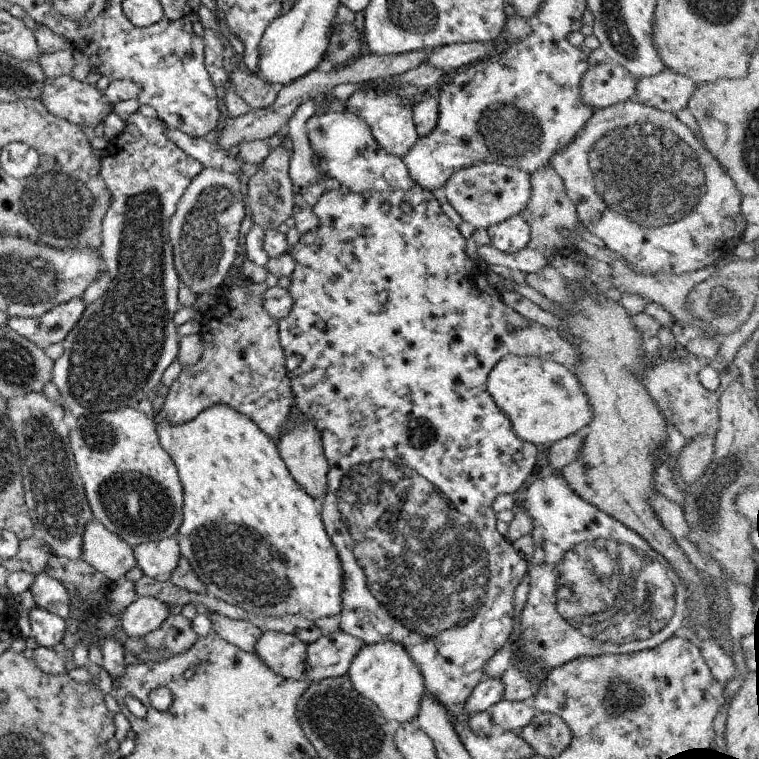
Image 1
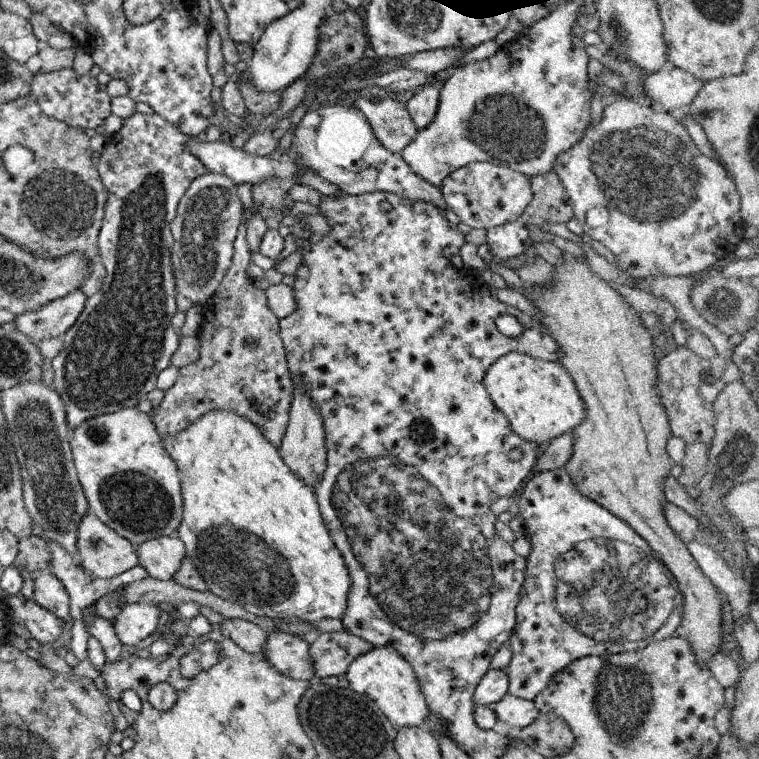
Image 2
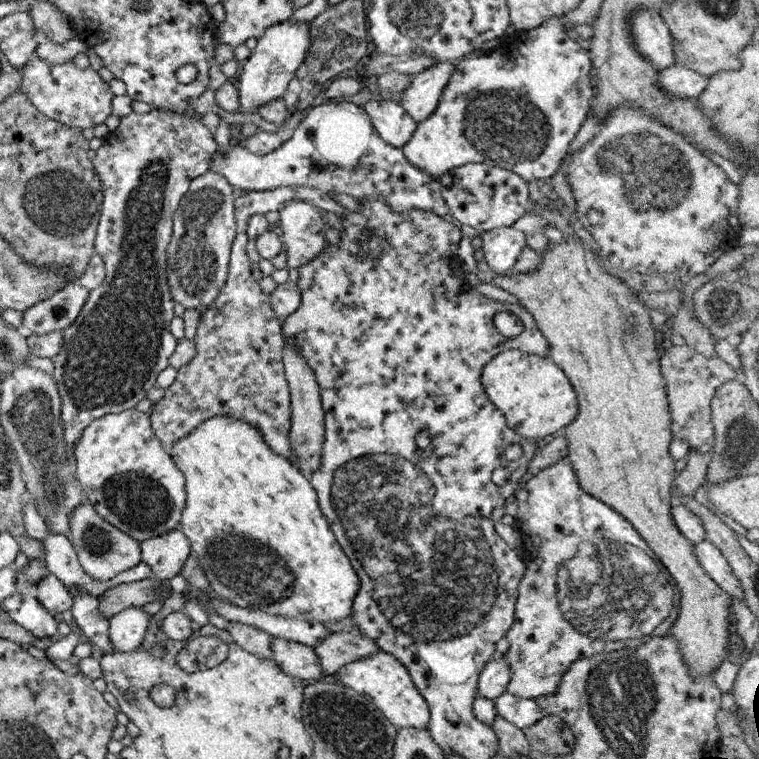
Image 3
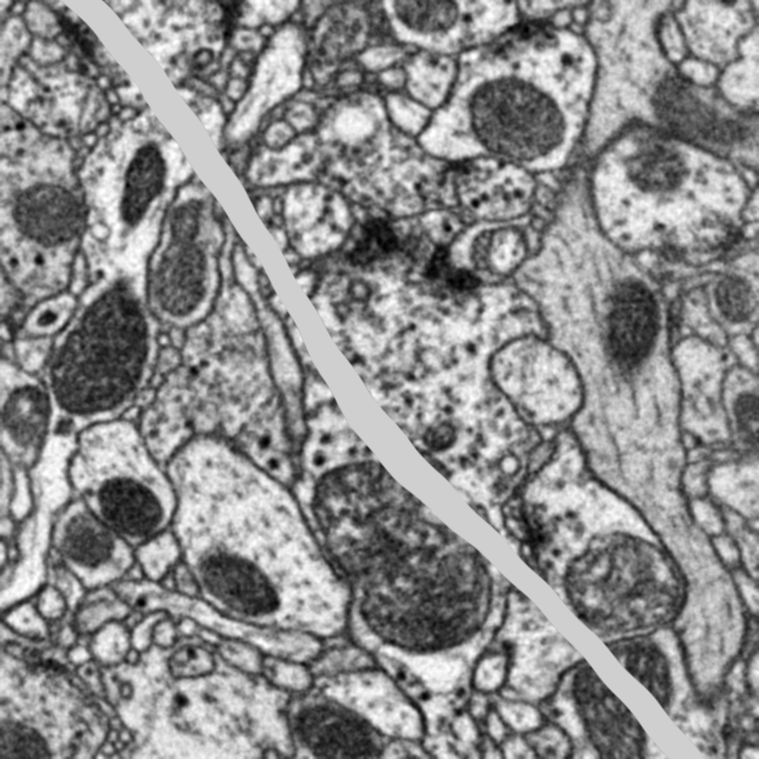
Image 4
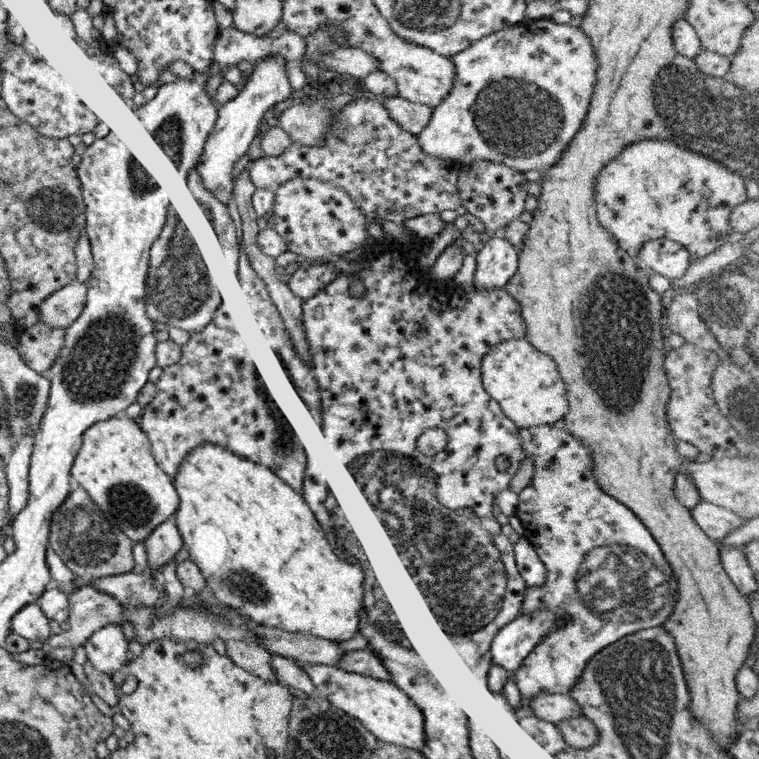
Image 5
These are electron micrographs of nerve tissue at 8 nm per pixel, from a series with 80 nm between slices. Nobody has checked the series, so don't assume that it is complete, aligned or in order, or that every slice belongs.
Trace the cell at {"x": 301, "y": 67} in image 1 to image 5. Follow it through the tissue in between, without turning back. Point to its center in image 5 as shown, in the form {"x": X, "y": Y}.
{"x": 236, "y": 125}

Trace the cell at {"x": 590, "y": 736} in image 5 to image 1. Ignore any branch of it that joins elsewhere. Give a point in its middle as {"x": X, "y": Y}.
{"x": 549, "y": 735}

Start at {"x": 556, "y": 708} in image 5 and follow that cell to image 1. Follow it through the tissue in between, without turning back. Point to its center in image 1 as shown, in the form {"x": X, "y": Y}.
{"x": 509, "y": 715}

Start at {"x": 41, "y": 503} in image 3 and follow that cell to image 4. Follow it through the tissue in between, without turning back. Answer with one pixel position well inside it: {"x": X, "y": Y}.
{"x": 21, "y": 404}

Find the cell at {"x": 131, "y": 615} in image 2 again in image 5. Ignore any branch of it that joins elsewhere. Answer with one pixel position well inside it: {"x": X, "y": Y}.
{"x": 106, "y": 650}

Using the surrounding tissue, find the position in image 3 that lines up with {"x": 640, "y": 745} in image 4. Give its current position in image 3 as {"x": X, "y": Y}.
{"x": 650, "y": 737}

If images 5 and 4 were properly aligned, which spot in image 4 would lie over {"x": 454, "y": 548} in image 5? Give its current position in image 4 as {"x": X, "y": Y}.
{"x": 435, "y": 561}

